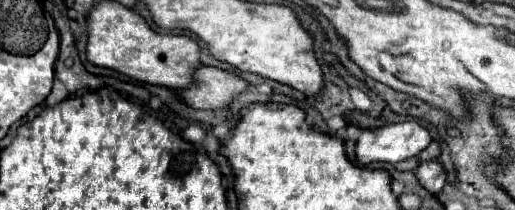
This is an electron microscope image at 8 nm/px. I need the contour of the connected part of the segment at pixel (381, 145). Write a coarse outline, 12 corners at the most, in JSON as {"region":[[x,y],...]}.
{"region":[[418,122],[362,130],[356,160],[402,162],[432,136]]}

